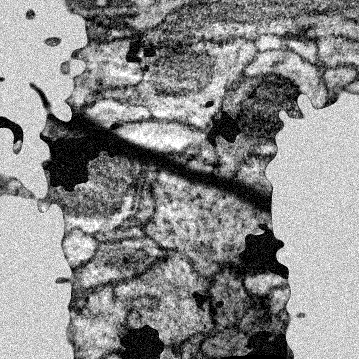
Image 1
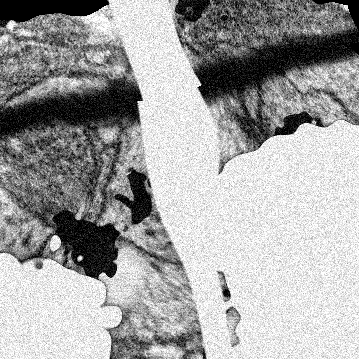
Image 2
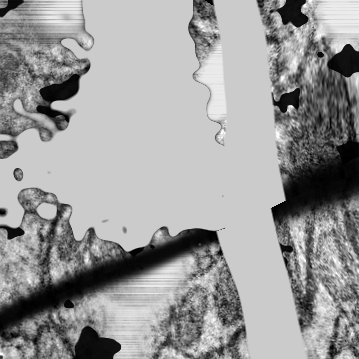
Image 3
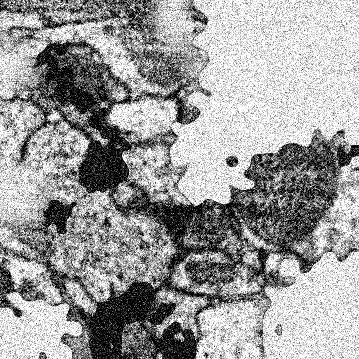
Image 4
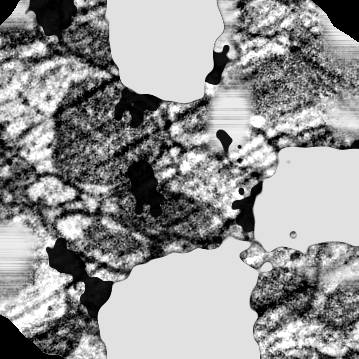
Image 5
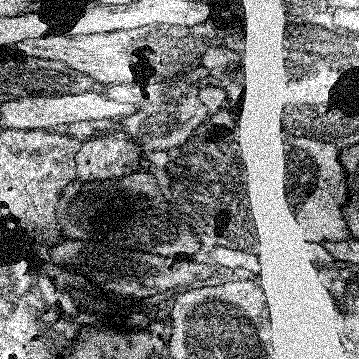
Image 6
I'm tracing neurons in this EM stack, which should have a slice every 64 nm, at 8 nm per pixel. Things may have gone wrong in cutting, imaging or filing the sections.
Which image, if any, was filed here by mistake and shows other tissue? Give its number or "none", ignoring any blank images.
none

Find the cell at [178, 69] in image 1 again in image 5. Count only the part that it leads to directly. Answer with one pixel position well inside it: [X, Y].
[276, 92]

